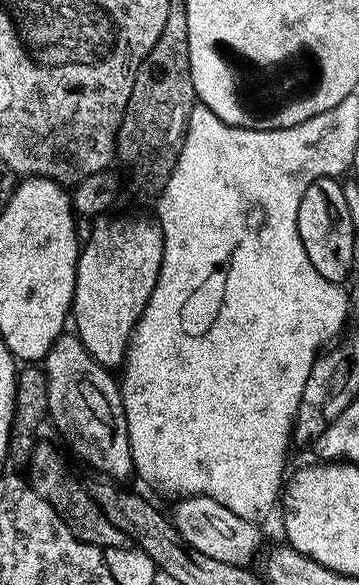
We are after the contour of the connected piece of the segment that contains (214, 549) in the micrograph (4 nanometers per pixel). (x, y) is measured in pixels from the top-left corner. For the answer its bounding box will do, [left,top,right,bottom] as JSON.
[172,497,262,567]

